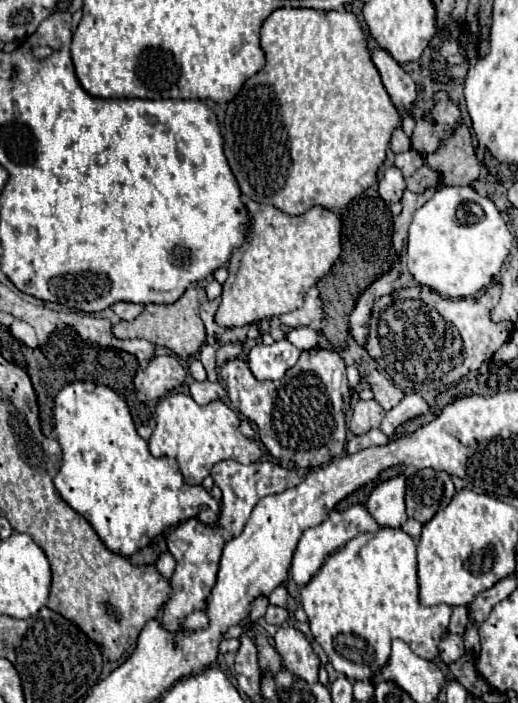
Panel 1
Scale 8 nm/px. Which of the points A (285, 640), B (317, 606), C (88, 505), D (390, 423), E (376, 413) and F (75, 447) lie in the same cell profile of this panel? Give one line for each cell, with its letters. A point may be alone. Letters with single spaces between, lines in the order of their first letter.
A
B
C F
D
E

